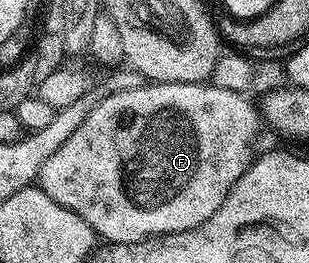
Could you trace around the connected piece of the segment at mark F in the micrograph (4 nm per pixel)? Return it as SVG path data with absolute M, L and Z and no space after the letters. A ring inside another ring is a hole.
M146 83L143 87L111 95L107 99L103 99L103 103L99 103L99 107L95 107L95 111L91 111L91 115L87 115L87 119L83 119L83 123L79 123L75 135L71 135L71 139L67 139L67 143L63 143L63 147L59 147L59 151L55 151L55 155L51 155L51 159L47 159L43 163L39 174L39 187L47 195L51 195L51 199L55 199L55 203L59 203L59 207L67 207L67 211L75 211L75 215L79 215L79 219L83 219L83 223L90 225L100 240L102 237L102 242L111 245L130 245L162 233L178 233L187 231L191 227L199 227L199 223L207 223L207 219L211 219L211 215L215 215L215 211L219 211L219 207L223 207L223 199L227 199L227 191L231 191L231 187L235 187L239 175L243 175L243 171L247 171L247 167L255 160L253 144L257 141L259 109L254 102L252 105L247 98L245 93L227 91L219 83L191 85L187 83L167 83L166 85Z

